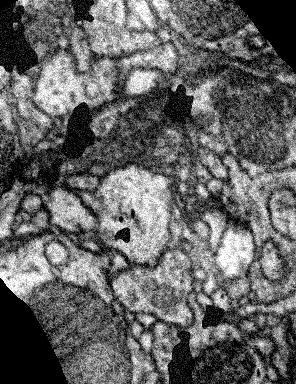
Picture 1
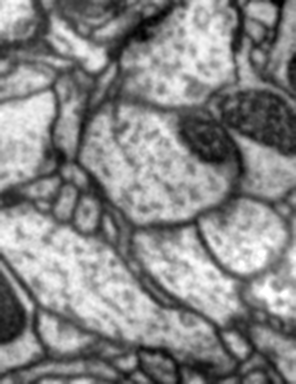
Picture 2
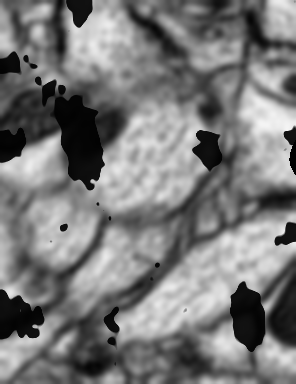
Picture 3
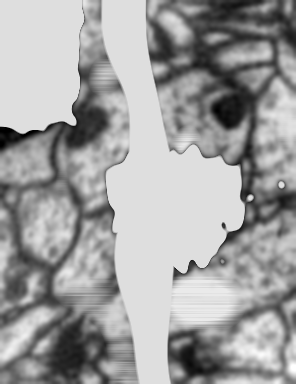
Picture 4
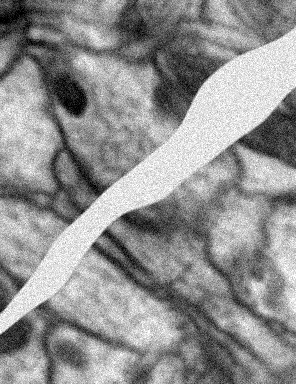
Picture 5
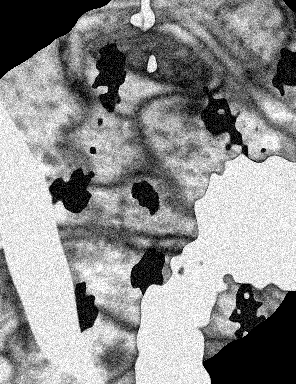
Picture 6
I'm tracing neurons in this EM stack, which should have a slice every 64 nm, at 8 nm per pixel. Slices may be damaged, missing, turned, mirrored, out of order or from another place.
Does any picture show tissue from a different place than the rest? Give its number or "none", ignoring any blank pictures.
1

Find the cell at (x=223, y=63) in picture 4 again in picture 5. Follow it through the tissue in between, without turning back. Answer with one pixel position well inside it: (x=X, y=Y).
(x=47, y=35)

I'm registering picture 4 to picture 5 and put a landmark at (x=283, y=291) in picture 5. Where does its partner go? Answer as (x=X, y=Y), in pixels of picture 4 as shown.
(x=4, y=284)

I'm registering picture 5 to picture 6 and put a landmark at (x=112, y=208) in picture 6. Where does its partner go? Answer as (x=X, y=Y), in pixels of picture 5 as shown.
(x=191, y=277)

